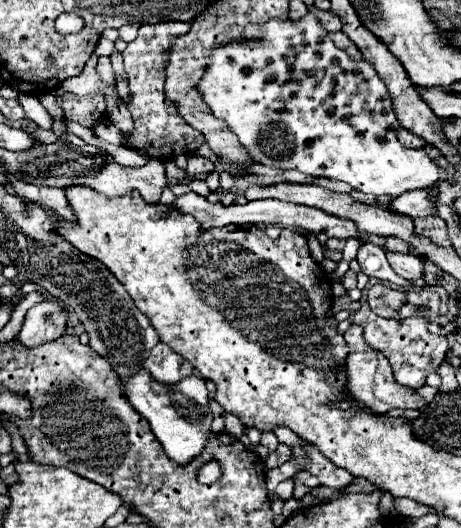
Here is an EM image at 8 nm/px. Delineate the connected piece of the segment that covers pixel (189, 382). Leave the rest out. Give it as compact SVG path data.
M142 368L132 378L126 378L126 400L150 422L150 428L158 442L162 444L166 456L172 462L178 462L180 466L190 464L192 458L204 450L204 444L208 442L208 436L212 434L212 412L208 406L208 390L202 378L188 376L186 380L178 384L158 384L152 380L152 376Z

